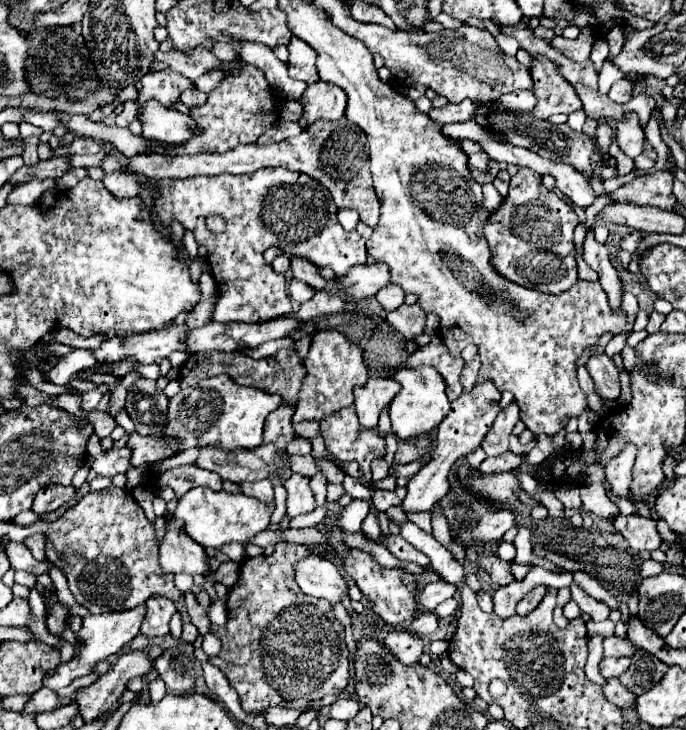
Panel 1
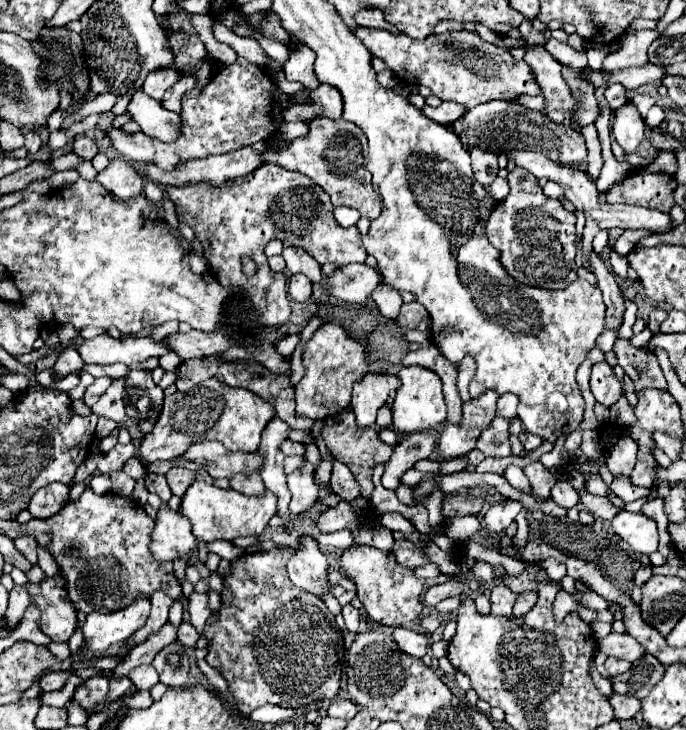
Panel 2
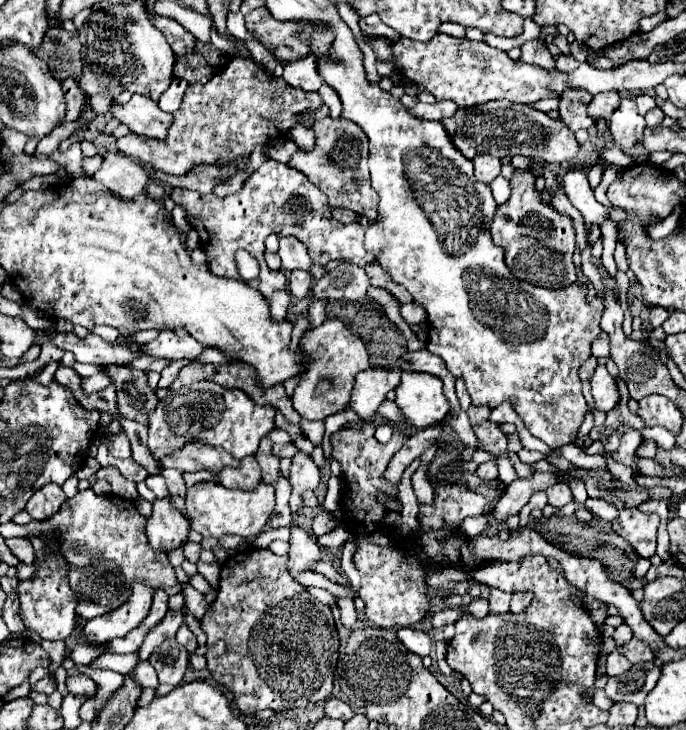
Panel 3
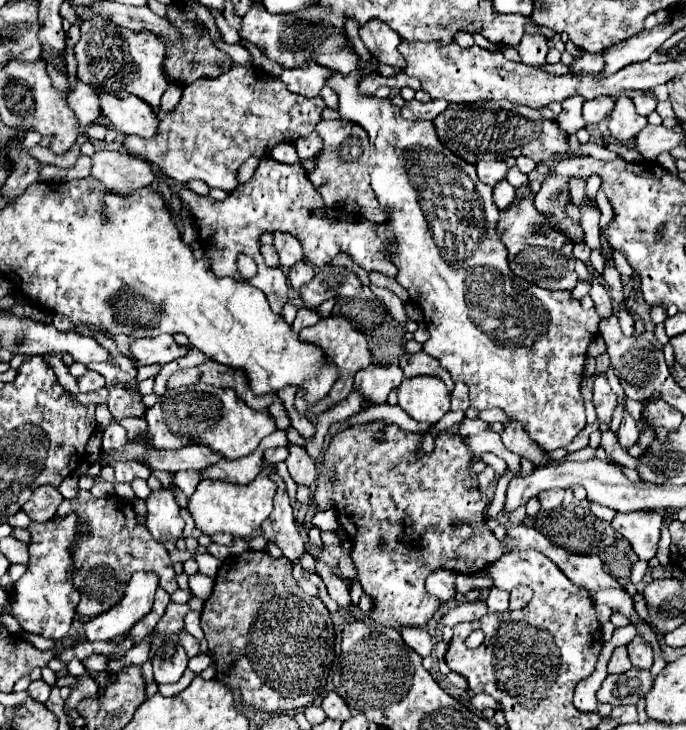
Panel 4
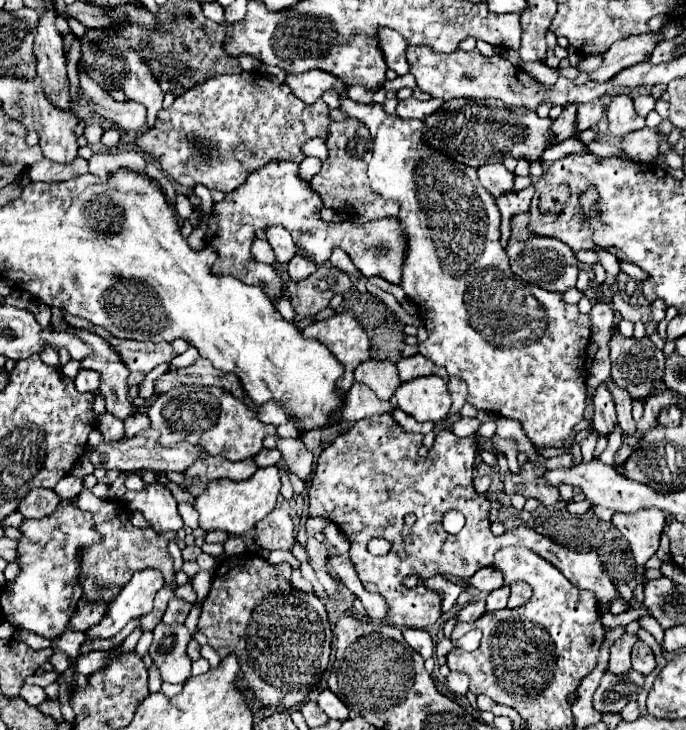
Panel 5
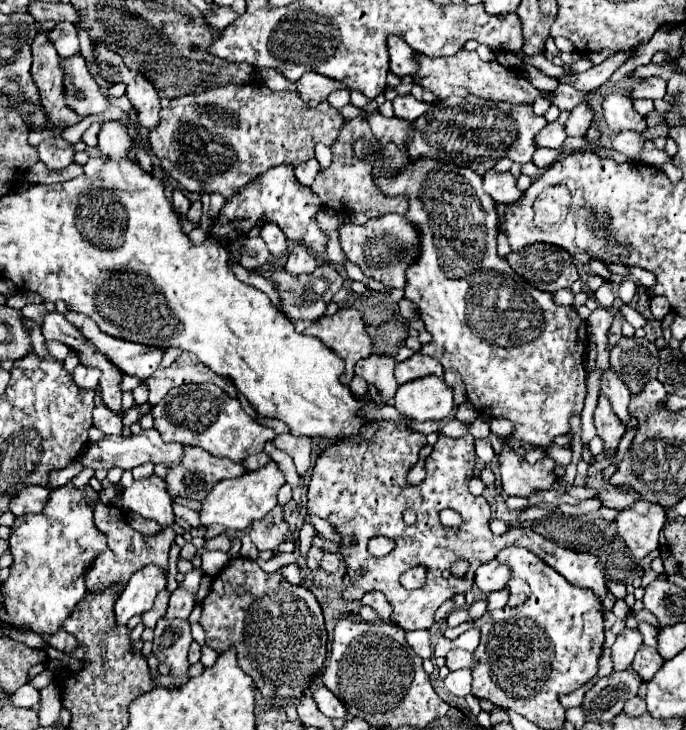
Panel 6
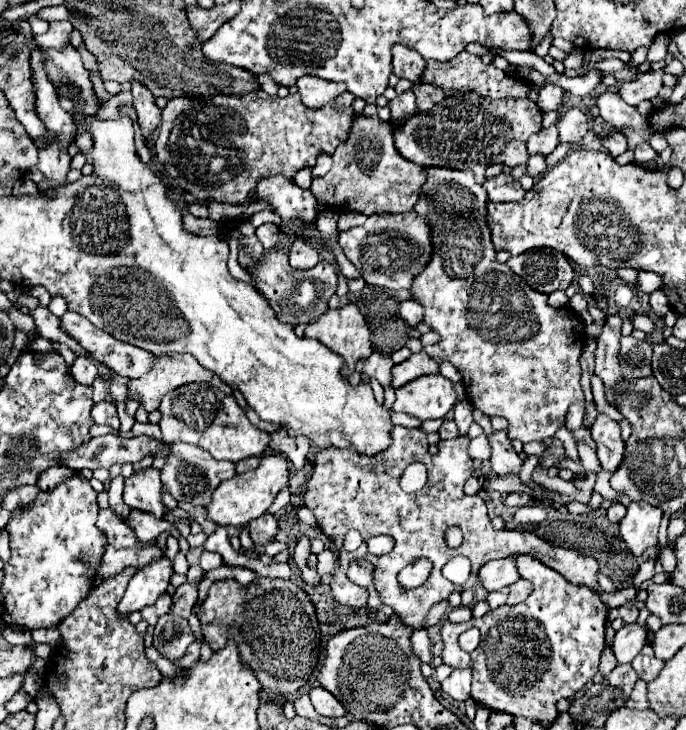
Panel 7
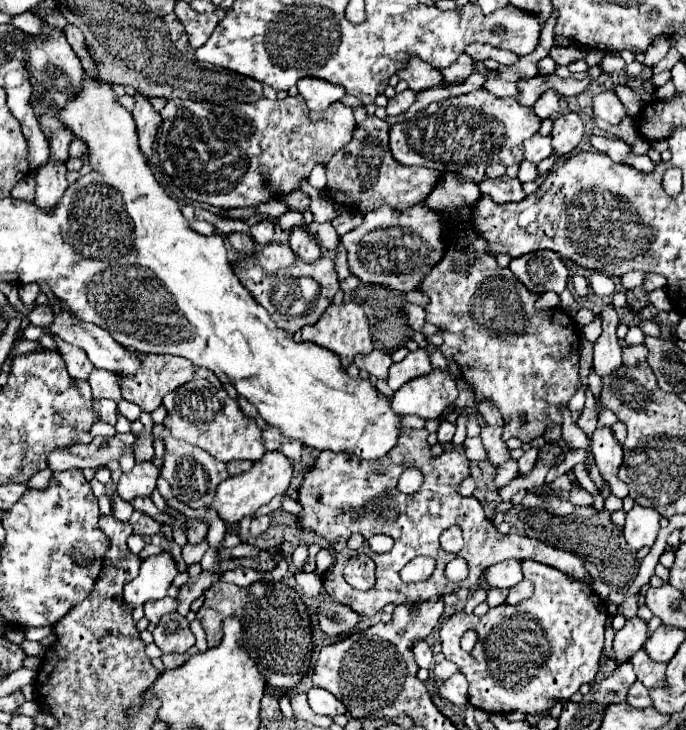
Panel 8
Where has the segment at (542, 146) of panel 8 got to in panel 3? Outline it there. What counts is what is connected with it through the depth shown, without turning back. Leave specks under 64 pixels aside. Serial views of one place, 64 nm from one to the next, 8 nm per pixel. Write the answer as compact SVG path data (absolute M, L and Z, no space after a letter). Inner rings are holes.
M568 88L568 92L564 92L560 100L560 116L572 132L592 126L594 120L586 114L590 100L592 96L580 88Z

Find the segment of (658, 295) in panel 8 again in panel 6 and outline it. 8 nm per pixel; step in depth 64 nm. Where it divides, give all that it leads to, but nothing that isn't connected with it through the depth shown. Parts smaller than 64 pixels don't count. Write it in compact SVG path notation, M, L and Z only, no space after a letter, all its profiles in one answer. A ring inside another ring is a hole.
M652 296L650 298L650 312L656 320L662 320L670 312L668 300L664 300L664 296Z

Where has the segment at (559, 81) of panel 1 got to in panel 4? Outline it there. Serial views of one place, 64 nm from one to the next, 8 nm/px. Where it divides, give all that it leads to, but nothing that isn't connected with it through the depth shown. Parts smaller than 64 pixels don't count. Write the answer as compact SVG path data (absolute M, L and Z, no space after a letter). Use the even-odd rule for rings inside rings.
M542 34L536 36L522 36L522 42L518 44L520 60L532 66L546 66L546 54L548 54L548 44Z

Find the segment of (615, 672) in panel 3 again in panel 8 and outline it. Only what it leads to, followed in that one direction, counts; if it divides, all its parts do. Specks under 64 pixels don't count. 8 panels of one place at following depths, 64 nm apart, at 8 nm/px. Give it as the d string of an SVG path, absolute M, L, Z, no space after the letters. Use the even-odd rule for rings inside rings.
M638 616L626 620L626 626L616 632L614 638L614 654L618 662L628 662L648 640L648 626Z

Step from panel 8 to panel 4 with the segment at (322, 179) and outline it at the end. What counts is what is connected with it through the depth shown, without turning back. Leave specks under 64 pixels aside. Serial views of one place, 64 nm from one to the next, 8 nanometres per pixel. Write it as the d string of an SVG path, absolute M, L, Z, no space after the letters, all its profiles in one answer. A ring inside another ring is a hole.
M312 134L312 136L296 140L296 148L298 148L300 160L308 160L308 158L316 156L322 150L322 140L320 140L318 134Z

